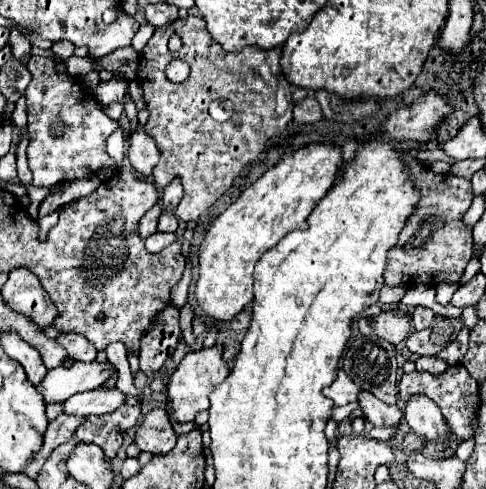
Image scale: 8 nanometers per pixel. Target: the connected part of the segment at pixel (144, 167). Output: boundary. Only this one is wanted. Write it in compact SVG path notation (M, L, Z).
M139 126L135 134L131 134L127 156L135 172L139 172L143 178L151 178L151 172L159 162L159 150L155 142L143 132L143 126Z

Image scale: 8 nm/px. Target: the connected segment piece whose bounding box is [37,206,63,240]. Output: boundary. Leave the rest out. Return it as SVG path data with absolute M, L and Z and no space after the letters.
M59 206L55 212L51 212L51 214L43 216L43 218L37 218L37 222L39 222L39 226L41 226L41 234L39 234L41 240L45 240L47 232L49 232L57 222L59 222L59 212L61 212L61 208L63 208L63 206Z

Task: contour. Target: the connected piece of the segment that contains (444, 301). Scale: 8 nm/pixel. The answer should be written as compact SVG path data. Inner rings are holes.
M459 280L457 282L439 282L435 286L435 290L437 290L437 302L441 306L447 306L451 302L451 298L453 298L457 288L459 288Z

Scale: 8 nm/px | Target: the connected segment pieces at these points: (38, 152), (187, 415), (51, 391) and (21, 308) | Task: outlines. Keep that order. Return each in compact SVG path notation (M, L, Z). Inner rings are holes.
M31 56L27 66L33 76L25 92L29 114L27 160L33 172L33 186L51 188L109 168L113 162L105 152L105 140L119 126L117 120L99 108L79 80L69 74L55 74L53 58Z
M211 346L211 348L201 348L195 352L189 352L179 362L175 372L171 374L171 378L167 382L167 400L173 408L173 418L179 424L193 422L201 410L207 410L209 408L209 394L229 376L229 366L223 362L221 354L223 354L221 346Z
M73 362L71 368L53 368L45 374L43 382L37 384L37 392L43 396L45 404L65 402L77 392L97 390L107 376L111 376L113 366L109 362Z
M15 268L15 272L9 274L9 280L1 288L1 296L13 312L25 314L39 328L53 324L55 306L41 288L37 276L27 268Z

